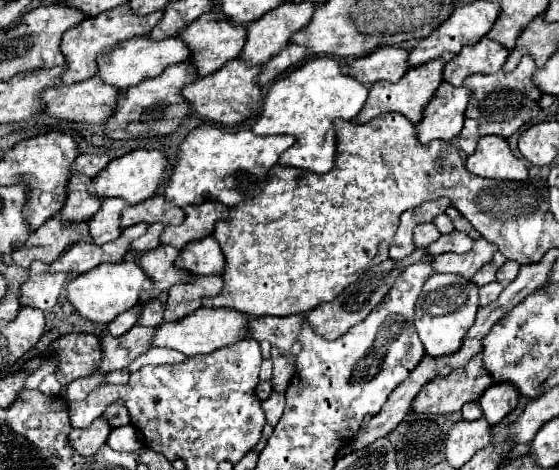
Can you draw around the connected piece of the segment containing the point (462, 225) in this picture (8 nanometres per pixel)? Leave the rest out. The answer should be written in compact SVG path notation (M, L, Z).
M450 206L450 208L446 210L446 214L448 214L448 216L450 216L450 220L454 222L456 230L464 230L464 232L466 232L466 234L470 234L474 240L478 240L478 238L480 238L480 232L478 232L478 230L476 230L476 228L474 228L474 226L472 226L472 224L470 224L470 222L468 222L468 220L466 220L458 210L456 210L456 208L452 208L452 206Z

